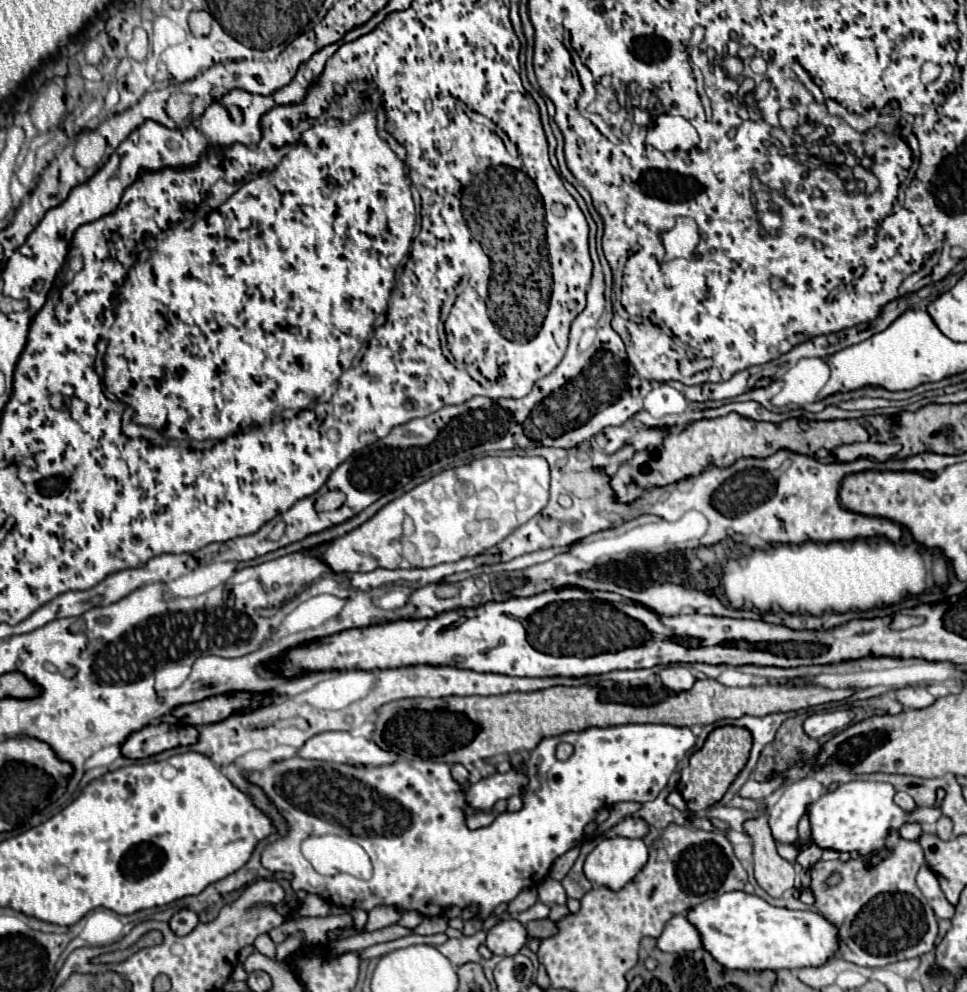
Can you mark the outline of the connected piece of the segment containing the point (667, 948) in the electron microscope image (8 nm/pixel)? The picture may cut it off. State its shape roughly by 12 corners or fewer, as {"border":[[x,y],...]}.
{"border":[[678,914],[656,946],[662,952],[692,952],[702,942],[696,928]]}

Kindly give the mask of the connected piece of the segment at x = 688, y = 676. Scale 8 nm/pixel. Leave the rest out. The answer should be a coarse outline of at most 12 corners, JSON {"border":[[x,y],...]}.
{"border":[[686,666],[660,670],[662,684],[672,692],[686,692],[696,678]]}

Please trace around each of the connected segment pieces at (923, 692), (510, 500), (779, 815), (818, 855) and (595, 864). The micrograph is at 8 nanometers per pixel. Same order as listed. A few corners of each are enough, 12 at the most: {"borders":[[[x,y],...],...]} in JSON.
{"borders":[[[900,688],[896,700],[904,708],[926,708],[936,698],[926,688]],[[542,456],[442,470],[320,552],[332,572],[478,556],[548,502]],[[814,777],[788,784],[768,810],[776,840],[794,840],[806,806],[825,793]],[[804,846],[796,858],[802,868],[822,860],[818,846]],[[600,840],[584,862],[590,882],[620,890],[646,864],[644,840]]]}

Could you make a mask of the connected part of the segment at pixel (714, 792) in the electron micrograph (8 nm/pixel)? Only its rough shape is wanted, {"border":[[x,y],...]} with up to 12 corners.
{"border":[[716,728],[676,790],[690,812],[716,804],[746,766],[750,732]]}

